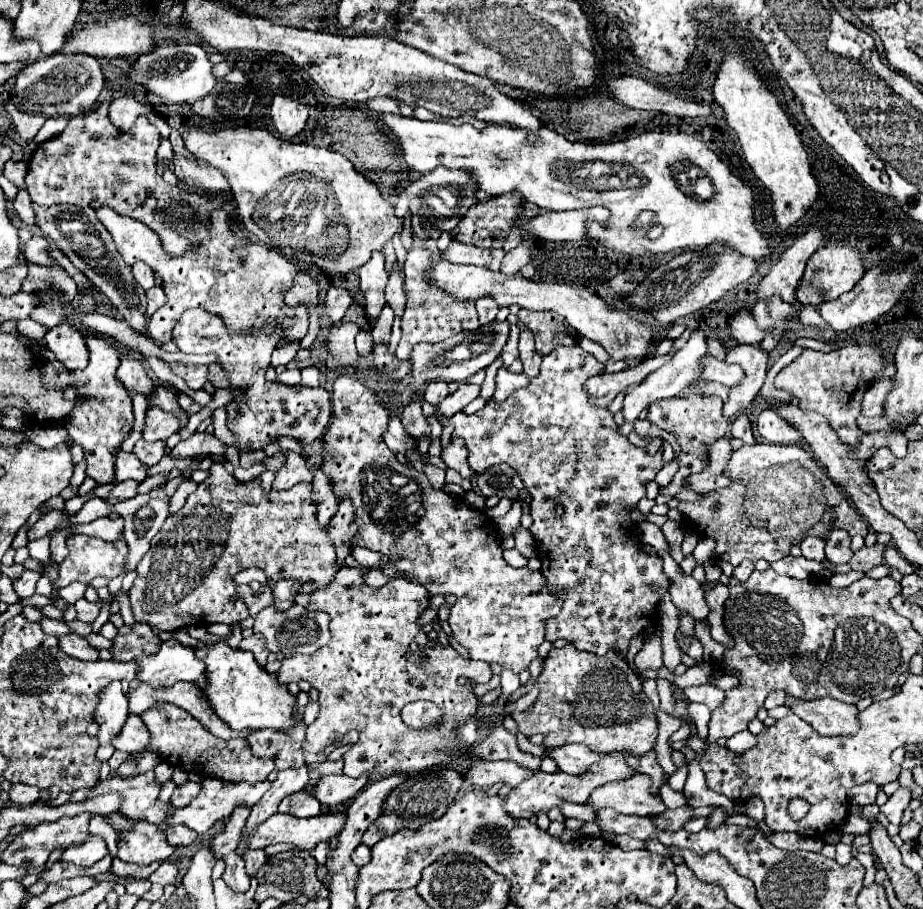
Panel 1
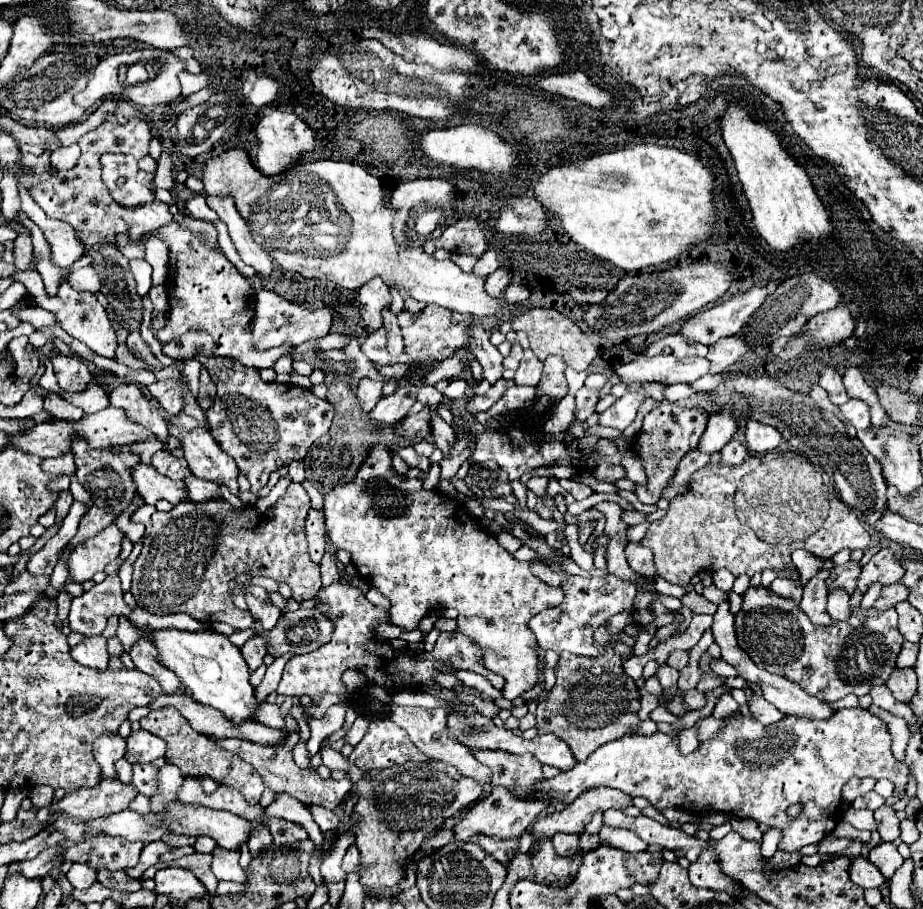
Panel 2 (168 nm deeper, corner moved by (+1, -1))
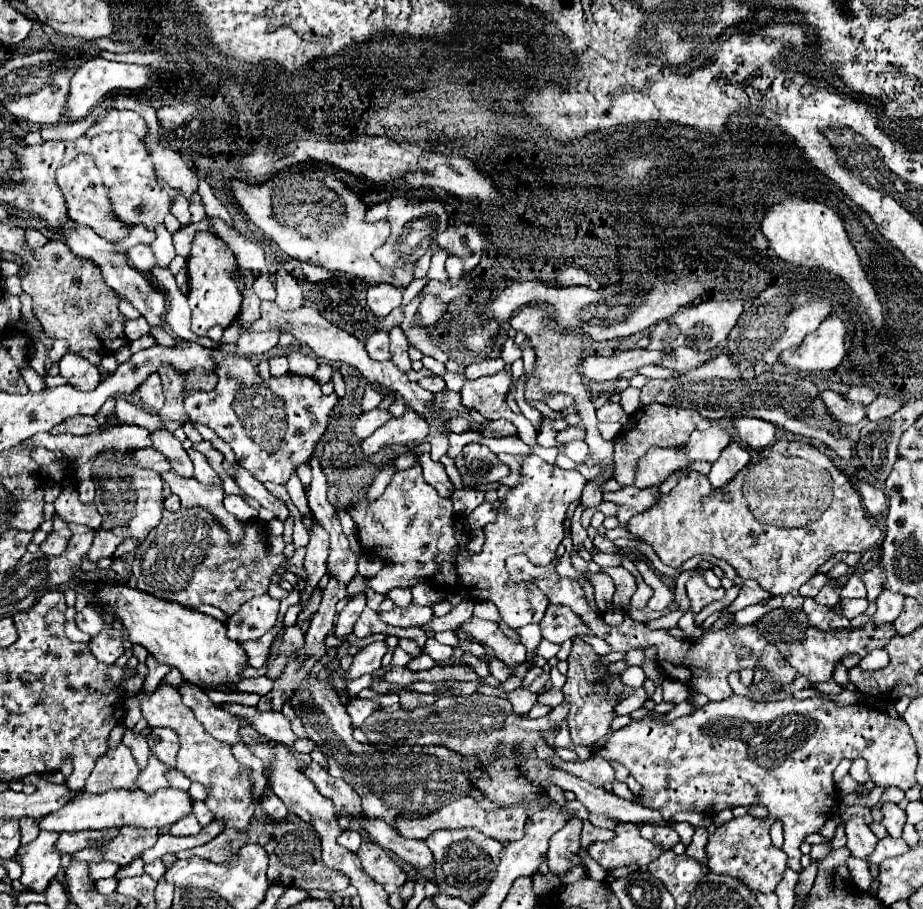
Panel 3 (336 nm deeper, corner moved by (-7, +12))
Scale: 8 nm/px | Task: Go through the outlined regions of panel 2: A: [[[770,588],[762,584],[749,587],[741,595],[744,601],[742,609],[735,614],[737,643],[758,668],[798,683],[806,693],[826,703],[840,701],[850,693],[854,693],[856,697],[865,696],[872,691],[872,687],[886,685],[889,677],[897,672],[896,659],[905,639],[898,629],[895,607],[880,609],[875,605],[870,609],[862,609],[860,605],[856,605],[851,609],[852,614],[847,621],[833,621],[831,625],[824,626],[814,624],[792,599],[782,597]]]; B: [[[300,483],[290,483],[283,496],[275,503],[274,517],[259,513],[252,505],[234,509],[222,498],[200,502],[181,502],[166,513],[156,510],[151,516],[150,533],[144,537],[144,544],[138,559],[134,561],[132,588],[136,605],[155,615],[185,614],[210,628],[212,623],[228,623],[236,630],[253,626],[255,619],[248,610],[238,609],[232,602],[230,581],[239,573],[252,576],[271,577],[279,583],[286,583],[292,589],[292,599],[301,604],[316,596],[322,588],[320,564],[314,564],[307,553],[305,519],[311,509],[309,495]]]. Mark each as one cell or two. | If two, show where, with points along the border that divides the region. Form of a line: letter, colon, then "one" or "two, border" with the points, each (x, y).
A: one
B: one

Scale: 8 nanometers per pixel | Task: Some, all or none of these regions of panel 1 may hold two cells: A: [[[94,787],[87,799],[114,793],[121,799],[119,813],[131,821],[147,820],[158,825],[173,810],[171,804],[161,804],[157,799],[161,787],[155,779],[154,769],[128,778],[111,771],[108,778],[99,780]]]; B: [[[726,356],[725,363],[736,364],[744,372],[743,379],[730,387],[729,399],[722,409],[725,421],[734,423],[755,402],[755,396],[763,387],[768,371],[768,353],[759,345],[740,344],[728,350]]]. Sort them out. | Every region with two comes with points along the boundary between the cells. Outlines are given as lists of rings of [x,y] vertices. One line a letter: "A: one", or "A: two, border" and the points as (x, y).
A: one
B: one

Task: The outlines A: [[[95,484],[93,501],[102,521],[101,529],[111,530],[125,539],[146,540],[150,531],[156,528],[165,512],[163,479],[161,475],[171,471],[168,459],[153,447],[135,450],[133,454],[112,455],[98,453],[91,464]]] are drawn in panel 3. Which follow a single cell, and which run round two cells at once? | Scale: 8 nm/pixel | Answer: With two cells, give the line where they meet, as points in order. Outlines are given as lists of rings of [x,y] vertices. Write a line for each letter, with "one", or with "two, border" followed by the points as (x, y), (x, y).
A: two, border (132, 454), (132, 460), (139, 467), (148, 468), (160, 475)

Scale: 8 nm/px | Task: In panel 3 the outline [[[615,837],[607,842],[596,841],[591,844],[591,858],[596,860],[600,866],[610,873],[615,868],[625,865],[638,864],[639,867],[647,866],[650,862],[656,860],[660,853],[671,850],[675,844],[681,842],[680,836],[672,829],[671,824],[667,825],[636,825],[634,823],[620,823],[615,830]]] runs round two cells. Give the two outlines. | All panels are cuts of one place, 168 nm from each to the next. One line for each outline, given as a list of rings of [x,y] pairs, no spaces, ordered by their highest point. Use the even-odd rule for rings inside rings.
[[[620,823],[615,830],[615,837],[607,842],[596,841],[591,844],[591,858],[610,873],[615,868],[638,864],[647,866],[663,852],[660,845],[640,835],[639,825]]]
[[[671,824],[667,825],[639,825],[640,835],[650,840],[653,844],[660,845],[662,851],[671,850],[675,844],[681,842],[680,836],[672,829]]]

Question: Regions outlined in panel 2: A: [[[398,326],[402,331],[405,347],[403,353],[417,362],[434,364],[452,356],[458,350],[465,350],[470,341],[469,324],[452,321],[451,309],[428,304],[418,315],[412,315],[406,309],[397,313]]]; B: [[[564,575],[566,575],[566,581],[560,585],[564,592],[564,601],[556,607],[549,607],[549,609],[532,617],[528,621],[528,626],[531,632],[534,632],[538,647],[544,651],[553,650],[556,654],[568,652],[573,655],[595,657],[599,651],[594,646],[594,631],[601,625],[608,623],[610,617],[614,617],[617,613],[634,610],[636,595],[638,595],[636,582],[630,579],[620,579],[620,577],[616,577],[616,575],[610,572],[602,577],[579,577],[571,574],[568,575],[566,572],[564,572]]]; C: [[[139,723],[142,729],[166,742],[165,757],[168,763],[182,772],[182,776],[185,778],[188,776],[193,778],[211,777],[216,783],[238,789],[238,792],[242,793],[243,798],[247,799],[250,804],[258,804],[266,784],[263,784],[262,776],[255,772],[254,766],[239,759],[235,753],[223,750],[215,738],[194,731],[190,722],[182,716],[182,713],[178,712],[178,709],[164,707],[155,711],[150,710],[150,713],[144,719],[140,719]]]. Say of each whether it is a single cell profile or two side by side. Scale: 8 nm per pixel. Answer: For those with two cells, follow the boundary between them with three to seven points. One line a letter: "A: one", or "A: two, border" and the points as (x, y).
A: one
B: one
C: one

